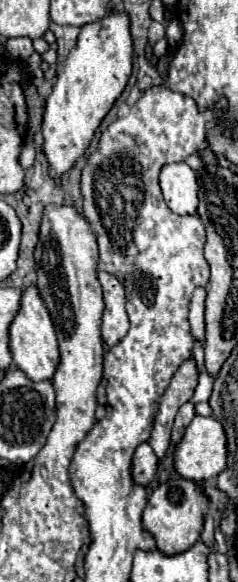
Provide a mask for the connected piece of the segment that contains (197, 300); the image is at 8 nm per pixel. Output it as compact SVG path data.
M196 288L190 302L190 332L198 342L204 342L204 298L206 290Z

